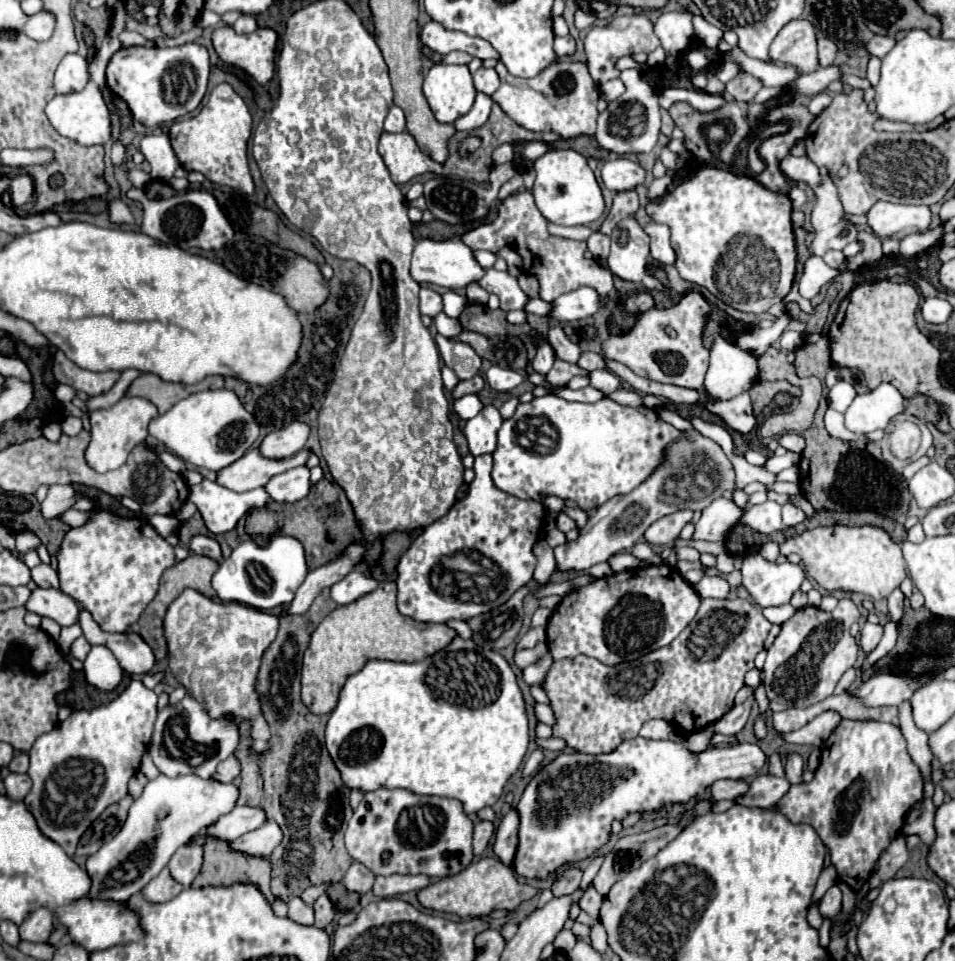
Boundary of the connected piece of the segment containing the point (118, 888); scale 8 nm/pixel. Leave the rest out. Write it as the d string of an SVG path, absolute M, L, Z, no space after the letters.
M159 773L145 785L141 797L131 805L121 831L87 859L85 869L93 881L91 895L97 899L127 901L161 873L173 853L187 843L199 827L209 827L221 815L231 813L237 799L239 789L233 783L201 779L199 775L167 777Z

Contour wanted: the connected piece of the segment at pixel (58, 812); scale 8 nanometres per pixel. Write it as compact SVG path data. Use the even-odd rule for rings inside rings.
M133 679L117 699L89 711L73 711L31 747L31 767L27 773L33 779L33 787L25 797L25 805L35 815L43 835L59 843L67 855L75 855L77 841L91 821L127 795L127 783L151 741L155 715L155 691Z

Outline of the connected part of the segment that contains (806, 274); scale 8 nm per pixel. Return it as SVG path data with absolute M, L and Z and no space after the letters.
M811 255L805 261L803 275L799 279L799 293L801 293L801 297L815 297L819 293L819 289L825 283L829 283L837 273L839 271L837 269L831 269L829 265L825 265L821 257Z

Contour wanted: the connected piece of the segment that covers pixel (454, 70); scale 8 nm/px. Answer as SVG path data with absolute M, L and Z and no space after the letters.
M435 63L425 75L423 93L439 123L453 123L475 101L475 87L467 65Z

